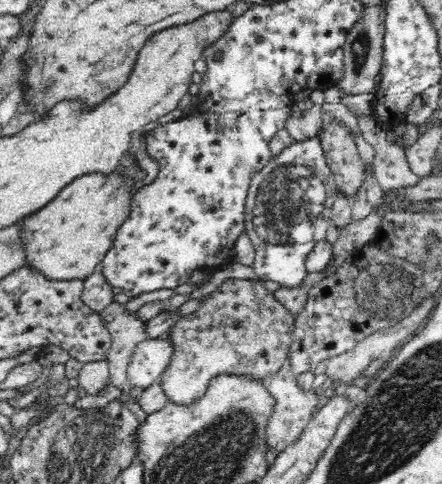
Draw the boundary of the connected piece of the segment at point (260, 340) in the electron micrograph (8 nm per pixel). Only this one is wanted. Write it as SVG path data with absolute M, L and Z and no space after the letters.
M226 279L220 288L218 287L212 294L200 300L196 311L181 317L167 333L170 343L174 345L174 355L170 365L159 378L159 382L166 393L168 402L180 405L193 403L206 392L211 378L226 373L268 380L273 376L270 372L278 372L288 360L294 328L294 313L278 302L278 299L264 287L260 279Z

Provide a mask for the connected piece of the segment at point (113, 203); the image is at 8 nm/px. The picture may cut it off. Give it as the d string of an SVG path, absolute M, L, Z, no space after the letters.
M118 169L110 174L90 173L74 178L68 186L62 188L56 195L56 198L46 204L42 211L28 216L19 224L20 241L24 243L26 249L26 267L32 267L46 276L50 280L74 280L84 279L89 274L97 271L106 256L106 252L112 248L118 229L120 229L126 220L129 220L131 214L130 198L135 192L132 188L136 184L136 179L130 176L120 175Z

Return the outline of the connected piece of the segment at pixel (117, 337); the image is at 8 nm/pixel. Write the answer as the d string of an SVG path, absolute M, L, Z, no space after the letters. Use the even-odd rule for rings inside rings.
M112 301L107 307L104 307L100 311L100 317L102 317L104 327L110 331L111 338L110 353L107 357L108 380L110 383L112 382L114 386L122 389L124 394L128 394L132 386L131 382L127 379L127 366L132 359L136 345L148 338L148 333L146 333L146 322L138 317L138 311L130 313L128 310L124 309L123 304L116 301Z

